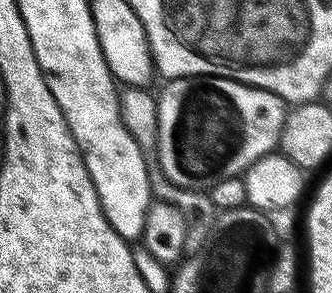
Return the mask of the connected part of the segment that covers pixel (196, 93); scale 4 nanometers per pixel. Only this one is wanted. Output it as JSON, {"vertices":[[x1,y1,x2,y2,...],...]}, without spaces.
{"vertices":[[194,75,193,77,168,80,158,96,158,149,157,160,162,178,181,188,209,189,218,181,240,176,247,167,263,155,270,154,279,143,287,105,276,94,250,87,246,83,215,76]]}

